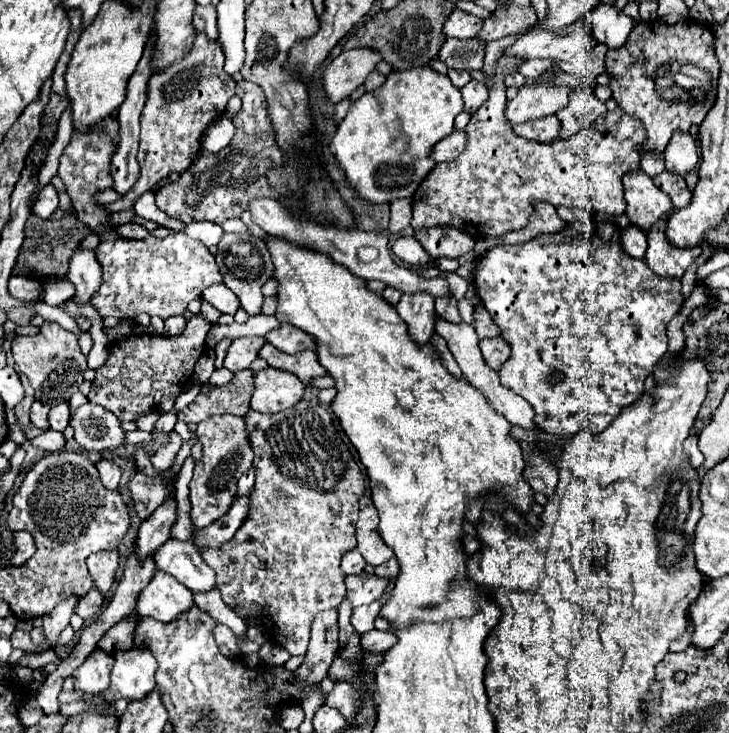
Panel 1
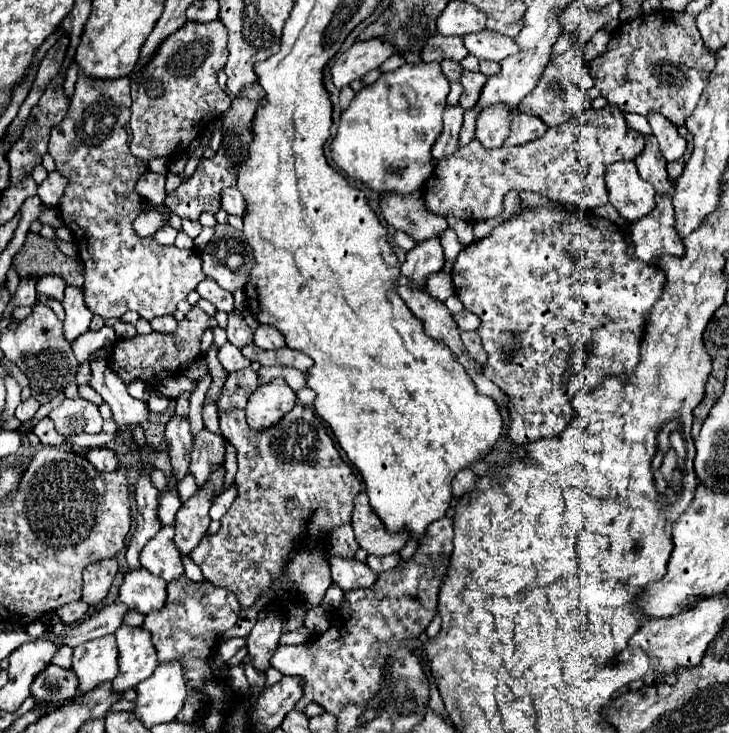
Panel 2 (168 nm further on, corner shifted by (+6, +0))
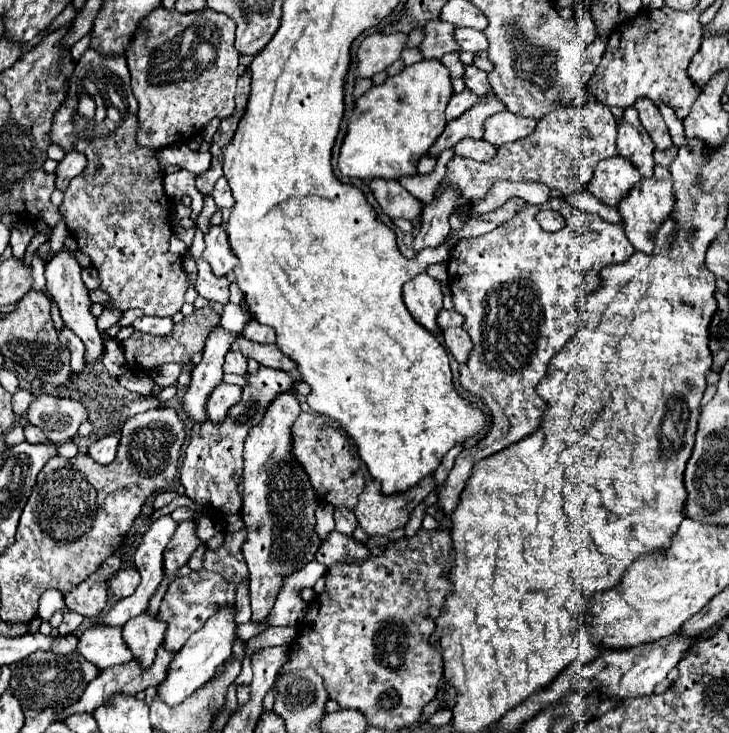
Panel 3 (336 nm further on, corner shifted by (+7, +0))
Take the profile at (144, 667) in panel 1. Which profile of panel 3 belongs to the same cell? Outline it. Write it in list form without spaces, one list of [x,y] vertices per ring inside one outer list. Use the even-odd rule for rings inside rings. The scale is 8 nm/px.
[[[149,612],[131,618],[131,622],[123,626],[123,640],[127,642],[133,656],[141,662],[143,668],[153,664],[155,650],[163,642],[165,630],[167,630],[167,622],[163,622],[161,618]]]

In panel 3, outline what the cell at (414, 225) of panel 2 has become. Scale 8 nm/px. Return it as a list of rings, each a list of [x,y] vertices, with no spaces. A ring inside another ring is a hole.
[[[375,178],[369,182],[369,188],[389,218],[407,218],[413,222],[421,216],[423,202],[413,198],[397,180]]]

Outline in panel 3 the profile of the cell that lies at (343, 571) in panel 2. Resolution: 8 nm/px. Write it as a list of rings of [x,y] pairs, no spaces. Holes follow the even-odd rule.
[[[333,530],[321,544],[317,552],[317,560],[325,564],[327,568],[337,564],[337,562],[353,562],[353,560],[363,560],[369,558],[369,550],[365,544],[357,542],[353,536],[341,534]]]

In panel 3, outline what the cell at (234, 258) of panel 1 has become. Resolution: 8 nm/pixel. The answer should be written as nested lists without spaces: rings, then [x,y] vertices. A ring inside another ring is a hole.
[[[211,226],[205,234],[205,252],[203,258],[211,264],[215,276],[225,276],[235,266],[235,258],[227,248],[227,236],[223,226]]]

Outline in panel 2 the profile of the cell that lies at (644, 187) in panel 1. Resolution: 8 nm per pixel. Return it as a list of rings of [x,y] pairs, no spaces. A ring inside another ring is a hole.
[[[614,162],[606,174],[610,204],[626,222],[636,222],[656,206],[656,192],[644,182],[634,162]]]

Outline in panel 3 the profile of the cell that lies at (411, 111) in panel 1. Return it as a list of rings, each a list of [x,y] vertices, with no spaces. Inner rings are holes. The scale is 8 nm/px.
[[[421,60],[405,66],[397,76],[367,90],[355,104],[349,130],[339,154],[343,176],[371,180],[417,174],[419,158],[441,136],[447,120],[445,108],[453,96],[449,70],[439,60]]]

